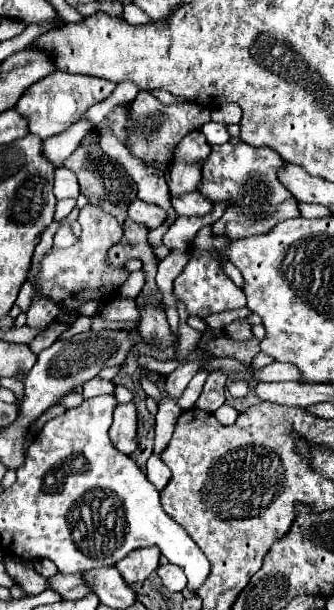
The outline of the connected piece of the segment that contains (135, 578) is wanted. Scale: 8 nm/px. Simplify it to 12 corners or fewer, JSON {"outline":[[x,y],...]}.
{"outline":[[143,547],[115,567],[125,583],[141,583],[159,567],[161,551]]}

